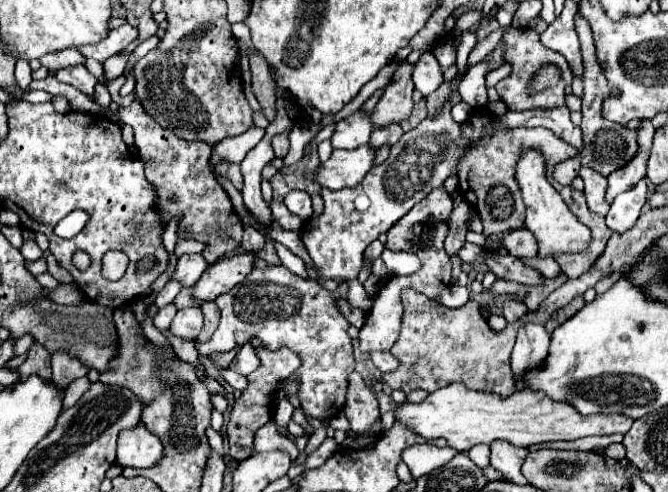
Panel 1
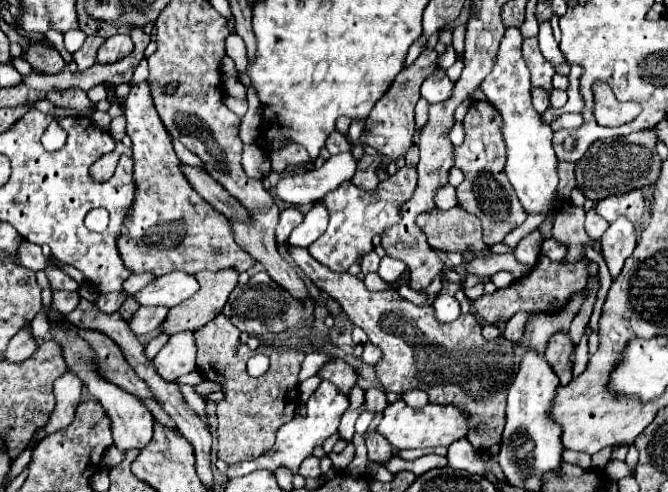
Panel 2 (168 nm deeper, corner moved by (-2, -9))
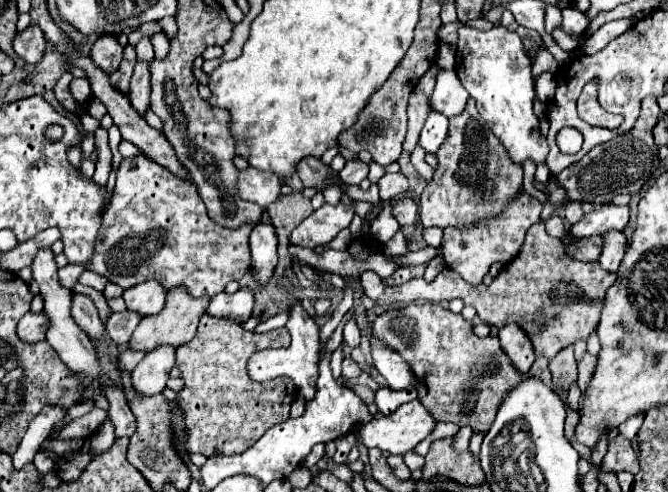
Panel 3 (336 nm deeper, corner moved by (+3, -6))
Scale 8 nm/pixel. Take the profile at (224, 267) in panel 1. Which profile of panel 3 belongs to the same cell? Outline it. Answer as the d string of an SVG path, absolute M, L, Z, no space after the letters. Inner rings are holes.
M172 287L166 307L158 315L150 315L150 317L144 317L140 321L140 325L136 327L136 331L130 339L130 349L152 351L152 349L160 347L160 345L166 345L166 343L170 343L174 347L180 347L182 343L188 343L196 335L198 321L206 313L208 303L210 303L210 297L196 299L186 291L186 287Z

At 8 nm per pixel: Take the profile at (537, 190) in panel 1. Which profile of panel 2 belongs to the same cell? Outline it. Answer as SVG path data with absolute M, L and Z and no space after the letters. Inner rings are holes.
M507 28L501 38L501 46L497 50L493 70L487 74L487 78L481 82L479 88L483 90L485 98L499 110L501 134L503 134L503 140L507 146L505 172L507 172L507 178L509 178L511 186L515 188L525 212L527 214L549 214L549 218L553 218L551 204L553 204L553 196L555 196L555 190L559 184L557 156L555 156L555 150L551 144L553 132L551 132L549 124L543 122L543 118L535 112L535 108L531 104L531 74L523 60L521 44L523 44L523 36L521 36L519 28Z

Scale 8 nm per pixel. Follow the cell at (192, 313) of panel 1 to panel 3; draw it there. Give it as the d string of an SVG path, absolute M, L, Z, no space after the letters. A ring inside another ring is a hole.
M162 345L150 351L132 371L134 389L140 395L162 393L170 377L170 369L176 365L176 347Z

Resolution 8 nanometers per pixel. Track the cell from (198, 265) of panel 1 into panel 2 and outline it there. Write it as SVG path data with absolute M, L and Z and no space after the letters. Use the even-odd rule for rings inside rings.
M171 272L155 278L143 290L135 294L139 306L165 306L173 308L183 300L191 298L199 290L199 282L191 274Z

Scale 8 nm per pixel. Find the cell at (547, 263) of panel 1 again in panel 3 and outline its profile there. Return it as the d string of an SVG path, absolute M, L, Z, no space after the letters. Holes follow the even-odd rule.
M520 191L518 197L510 203L510 207L506 207L506 211L498 219L488 219L466 229L446 227L442 239L446 267L456 271L466 283L480 285L492 263L508 263L516 257L530 225L540 222L541 212L542 203L526 191Z

